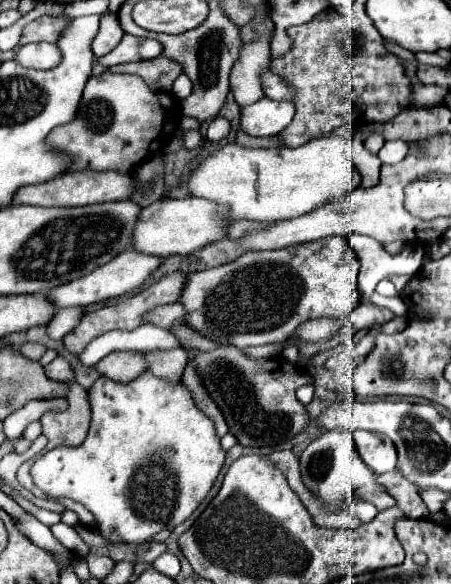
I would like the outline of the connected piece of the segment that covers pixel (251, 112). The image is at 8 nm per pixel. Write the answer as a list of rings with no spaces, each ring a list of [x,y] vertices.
[[[267,97],[241,109],[241,127],[253,137],[273,137],[295,117],[295,105]]]

